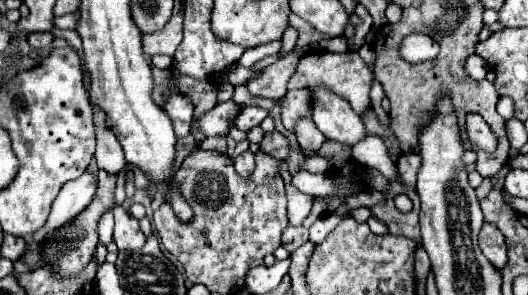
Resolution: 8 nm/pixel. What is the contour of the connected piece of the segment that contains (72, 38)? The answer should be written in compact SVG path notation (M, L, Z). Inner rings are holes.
M53 29L51 35L53 35L53 37L65 37L67 43L69 43L71 47L75 47L75 49L79 51L79 57L83 59L83 53L81 53L81 39L79 39L79 35L77 35L75 31L69 31L69 29Z

